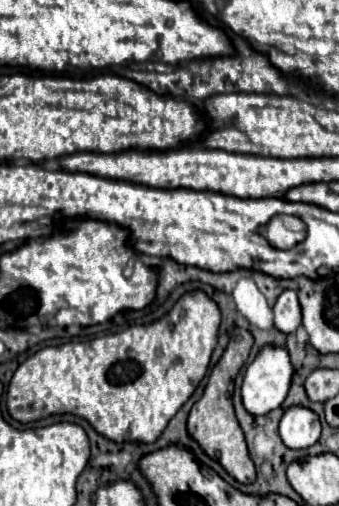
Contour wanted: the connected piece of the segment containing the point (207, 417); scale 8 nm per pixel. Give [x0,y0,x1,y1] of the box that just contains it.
[188,326,256,484]

